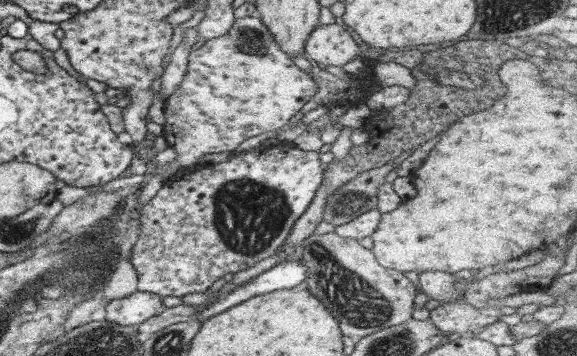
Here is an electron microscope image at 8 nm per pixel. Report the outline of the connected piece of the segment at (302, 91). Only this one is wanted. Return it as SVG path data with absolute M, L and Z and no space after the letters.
M252 16L237 18L232 21L229 31L224 36L208 39L202 46L196 50L192 50L187 56L185 75L182 77L177 89L174 90L171 96L167 96L163 102L164 124L162 125L163 131L161 134L164 137L166 145L174 148L174 151L176 151L177 156L174 163L176 163L177 167L190 167L190 165L194 165L194 163L198 165L200 157L205 154L228 151L234 154L235 148L247 138L282 128L284 124L288 124L288 120L290 120L296 112L301 110L302 105L310 100L310 96L316 92L316 89L316 85L314 81L312 81L311 76L309 77L304 71L298 69L298 67L292 63L292 58L289 58L285 52L279 49L279 46L275 44L272 35L260 19Z

